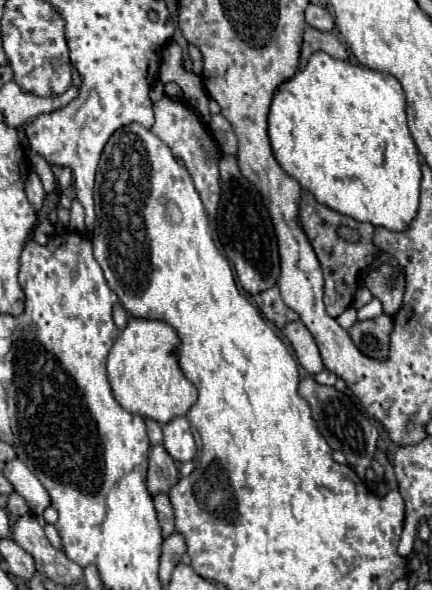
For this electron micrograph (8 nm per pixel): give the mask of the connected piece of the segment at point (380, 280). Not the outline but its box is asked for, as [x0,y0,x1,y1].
[365,264,405,316]

